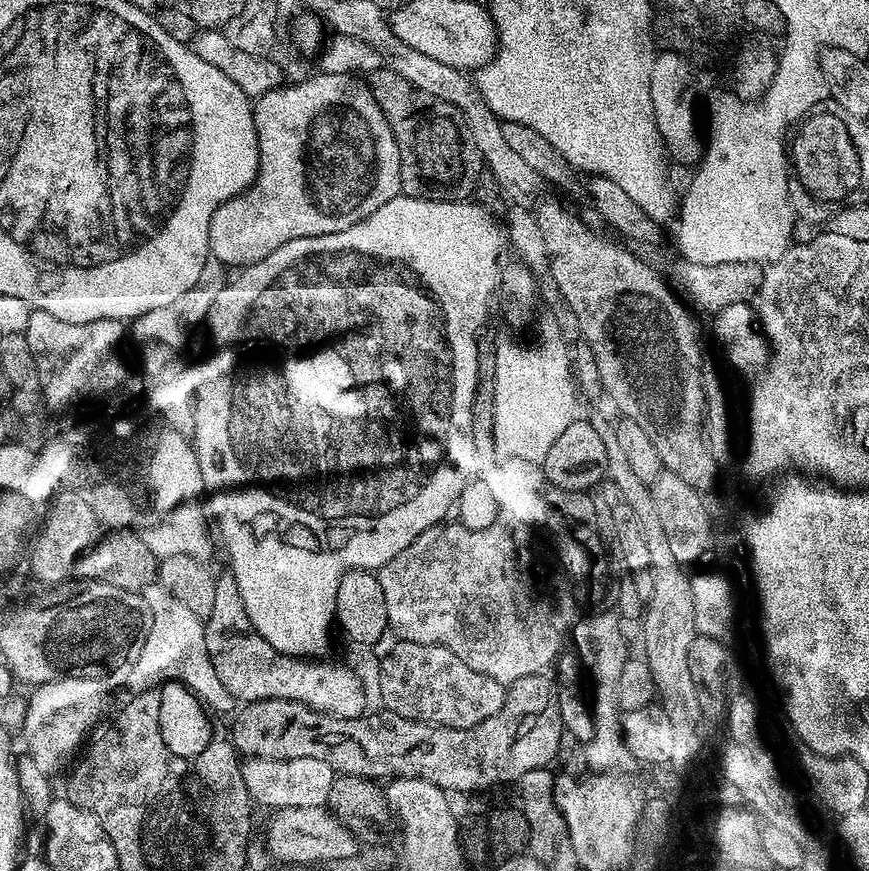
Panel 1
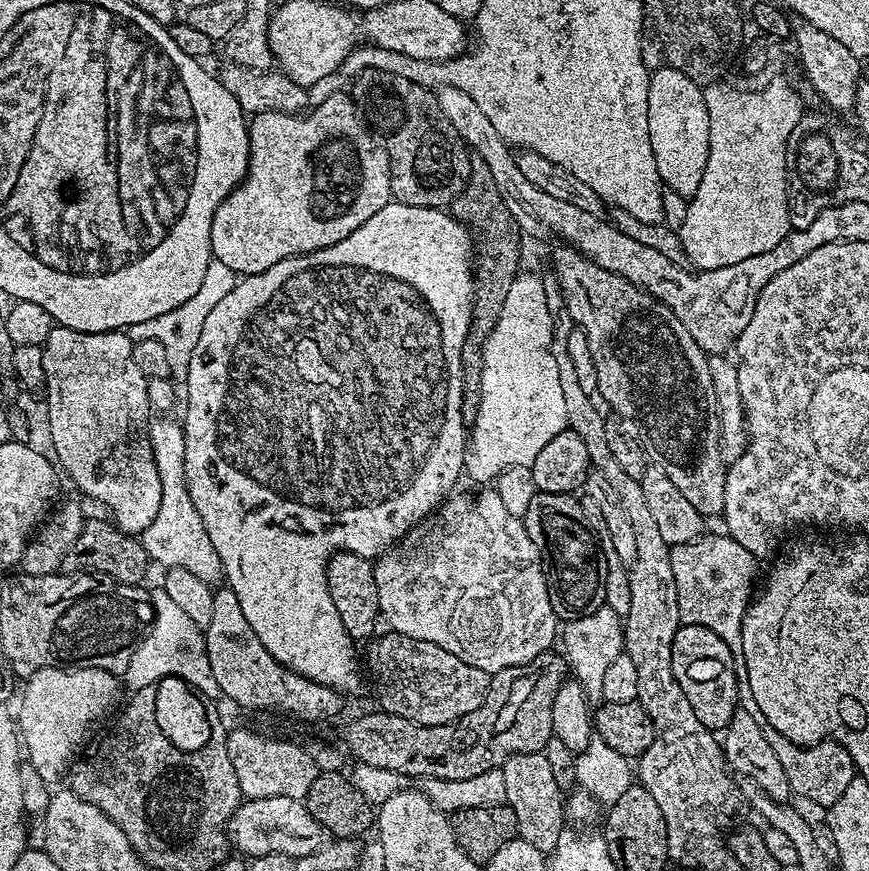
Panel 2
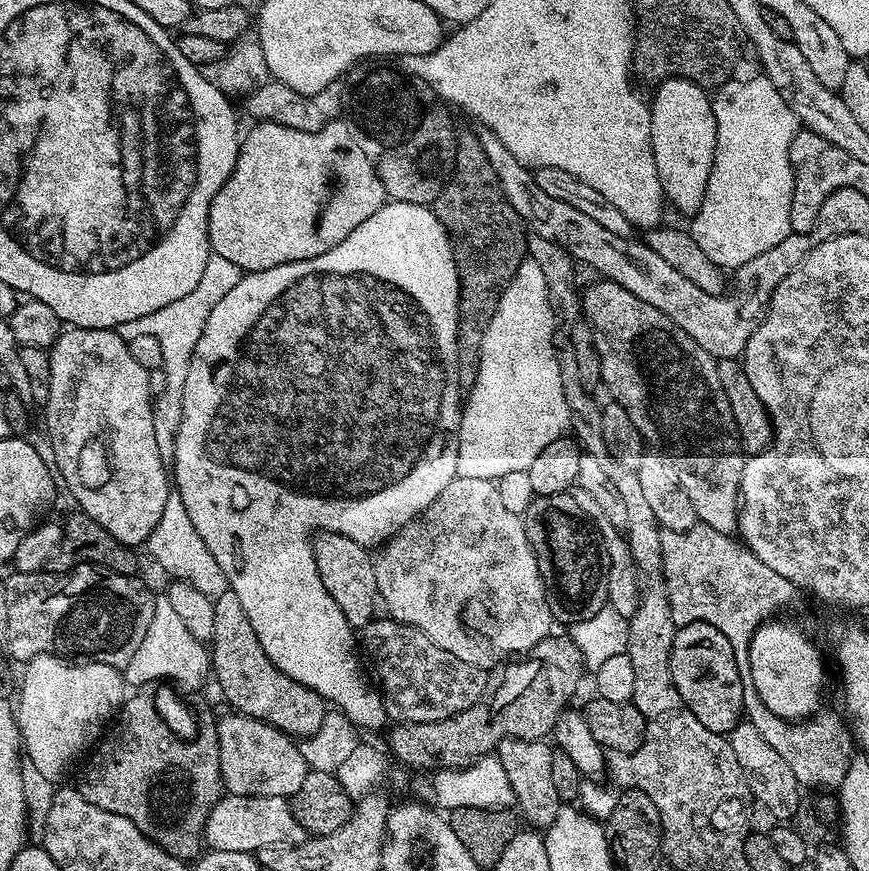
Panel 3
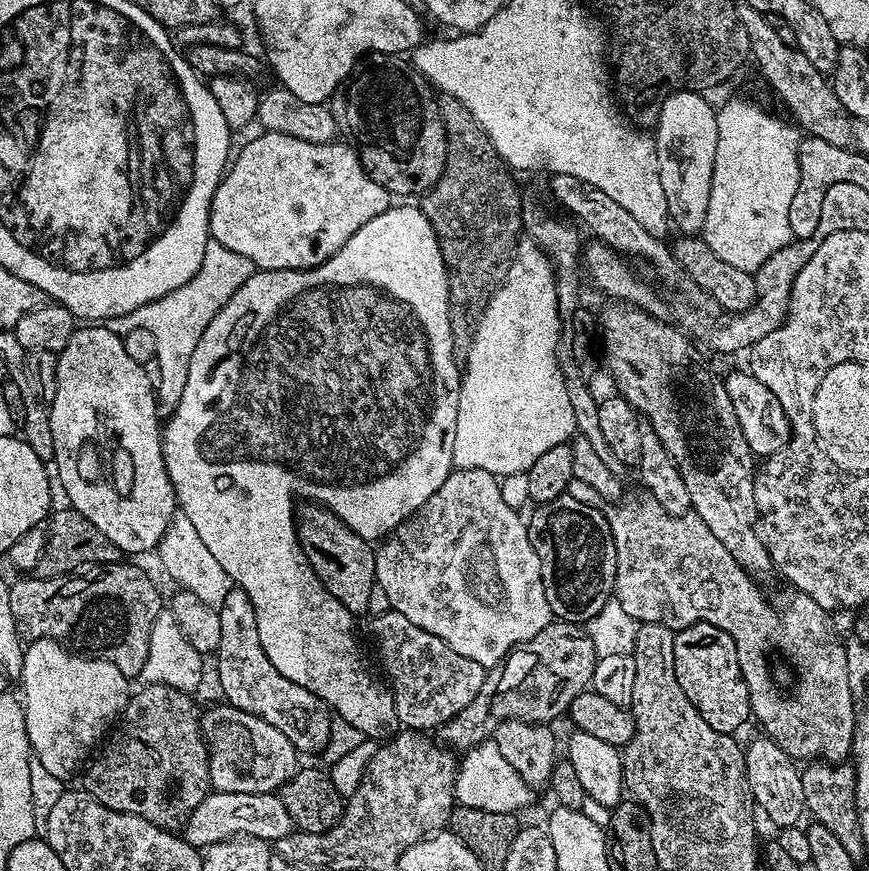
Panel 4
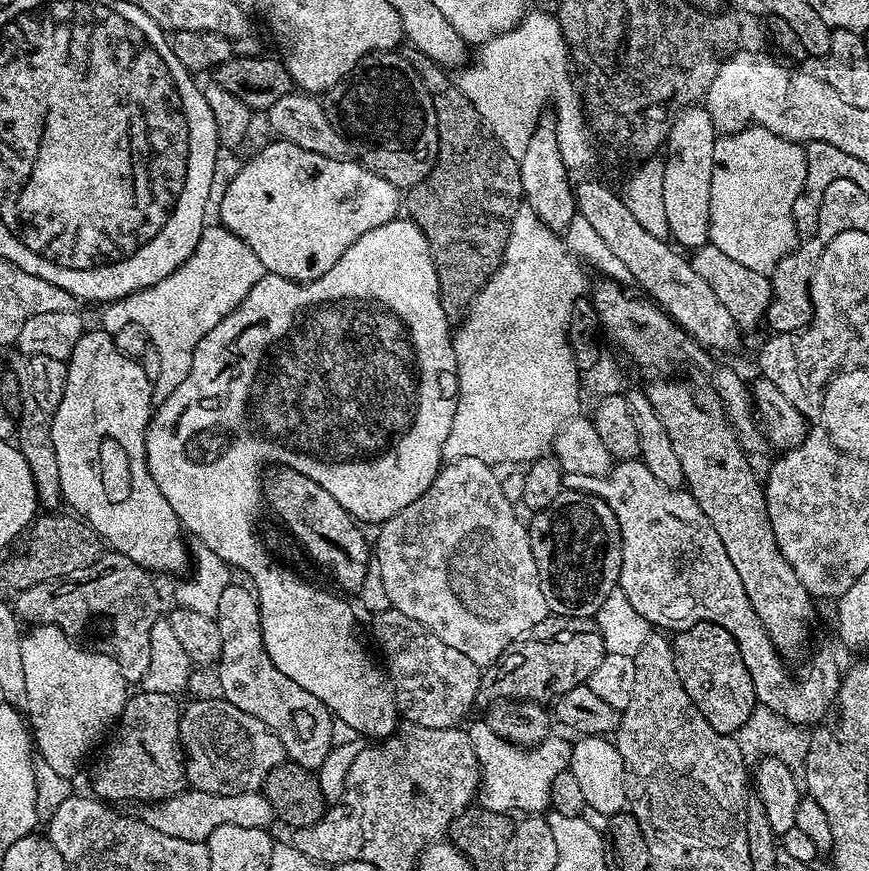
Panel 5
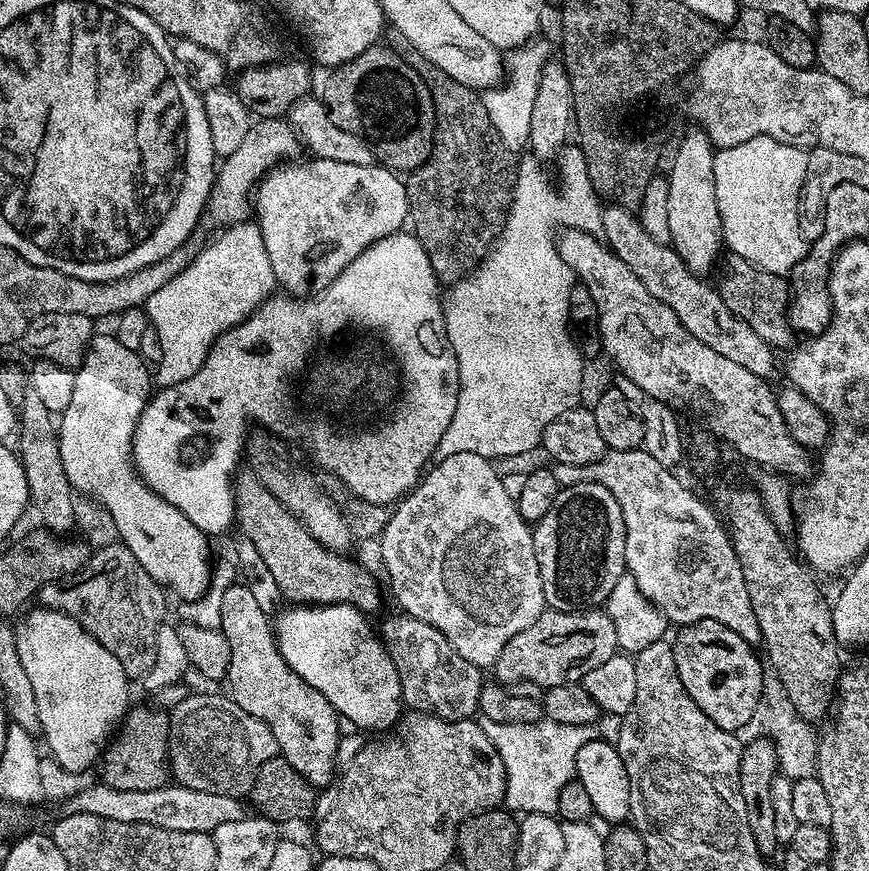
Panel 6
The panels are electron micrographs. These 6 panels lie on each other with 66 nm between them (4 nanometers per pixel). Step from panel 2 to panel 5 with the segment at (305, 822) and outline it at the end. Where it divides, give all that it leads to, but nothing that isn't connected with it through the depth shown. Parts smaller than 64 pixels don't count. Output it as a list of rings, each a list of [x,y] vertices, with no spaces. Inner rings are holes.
[[[185,790],[176,793],[168,800],[141,803],[139,808],[139,820],[146,822],[146,826],[154,826],[154,830],[162,830],[162,834],[170,834],[170,838],[207,841],[208,836],[214,834],[214,830],[218,830],[218,826],[233,824],[271,829],[274,824],[272,806],[264,797],[263,791],[223,796]]]

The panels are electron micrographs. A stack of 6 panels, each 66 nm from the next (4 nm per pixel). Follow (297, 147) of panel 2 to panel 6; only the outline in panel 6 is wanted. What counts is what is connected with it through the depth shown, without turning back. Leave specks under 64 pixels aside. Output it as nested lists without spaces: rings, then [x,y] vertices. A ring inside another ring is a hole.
[[[300,158],[295,162],[284,162],[273,168],[260,181],[254,192],[254,212],[255,215],[256,212],[260,215],[258,227],[262,234],[262,242],[266,242],[266,254],[270,254],[270,262],[274,266],[276,283],[285,293],[297,298],[308,298],[313,294],[323,292],[325,288],[330,286],[330,282],[334,282],[334,278],[338,278],[338,274],[342,274],[342,270],[346,270],[346,266],[350,266],[350,262],[354,262],[354,258],[358,258],[358,254],[362,254],[374,242],[401,231],[408,220],[408,195],[404,189],[405,181],[397,173],[393,172],[391,168],[383,166],[354,166],[350,162],[330,162],[329,160],[318,160],[315,158],[304,159]]]

